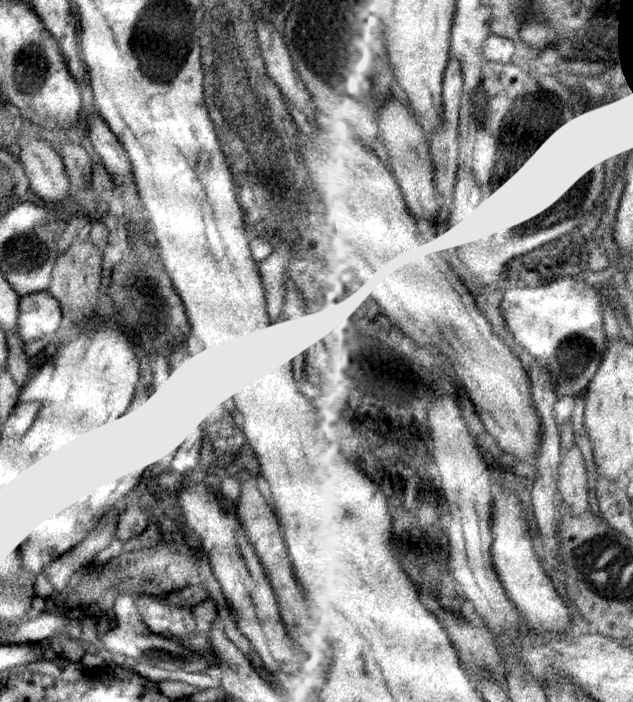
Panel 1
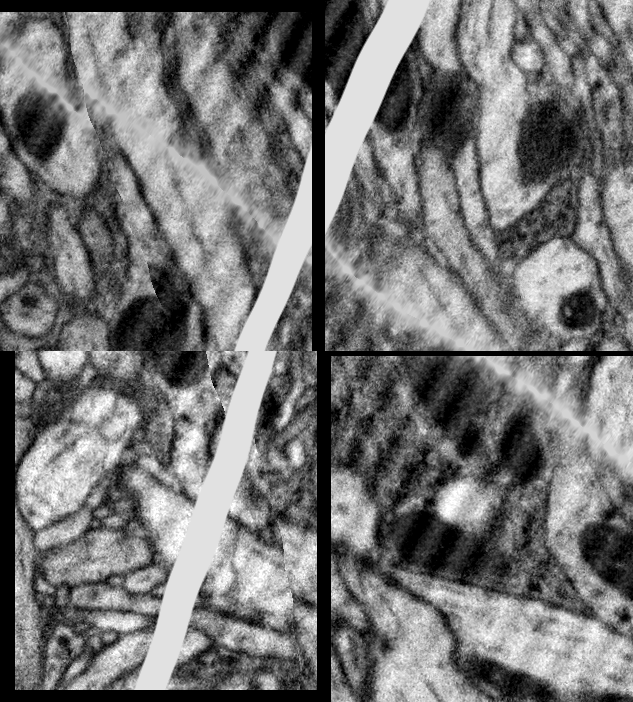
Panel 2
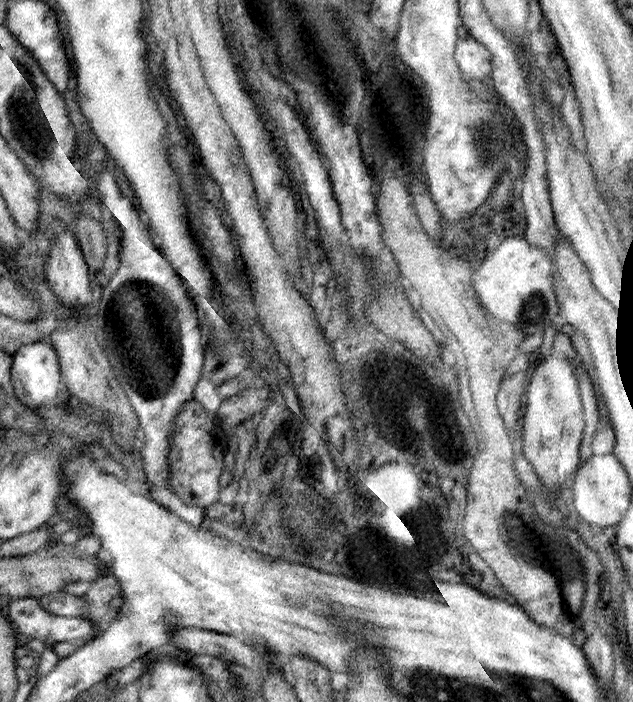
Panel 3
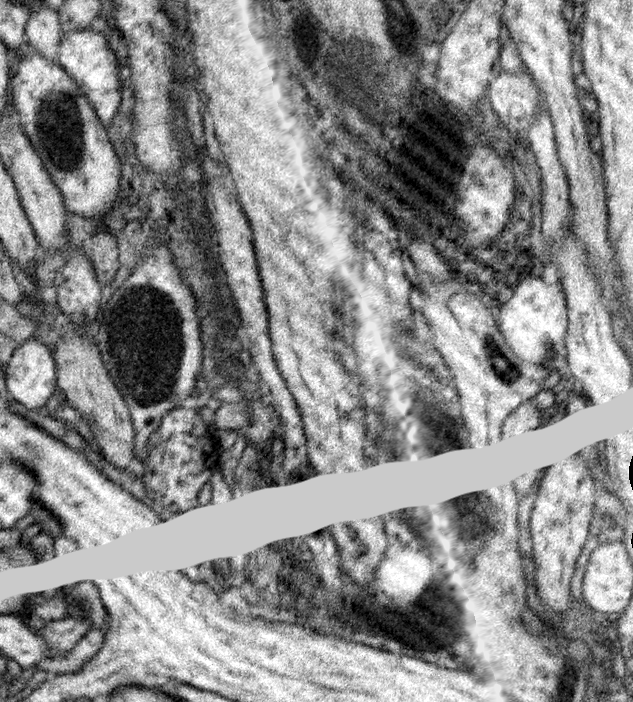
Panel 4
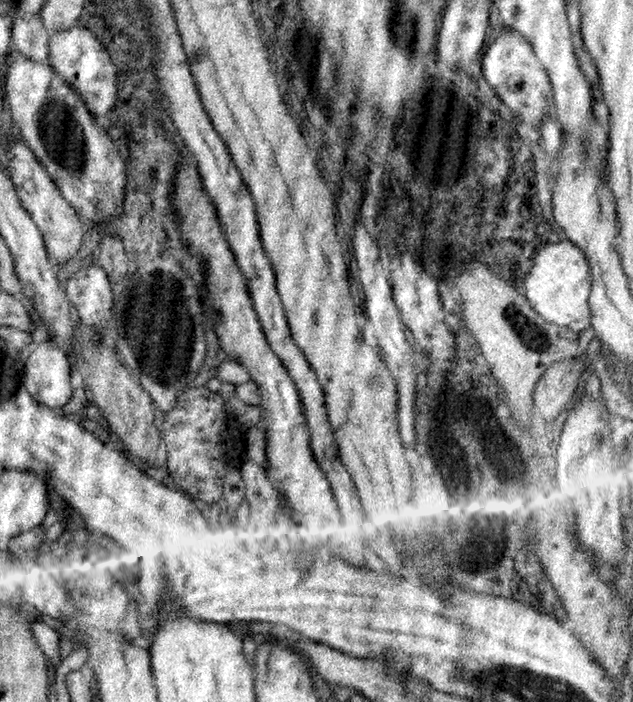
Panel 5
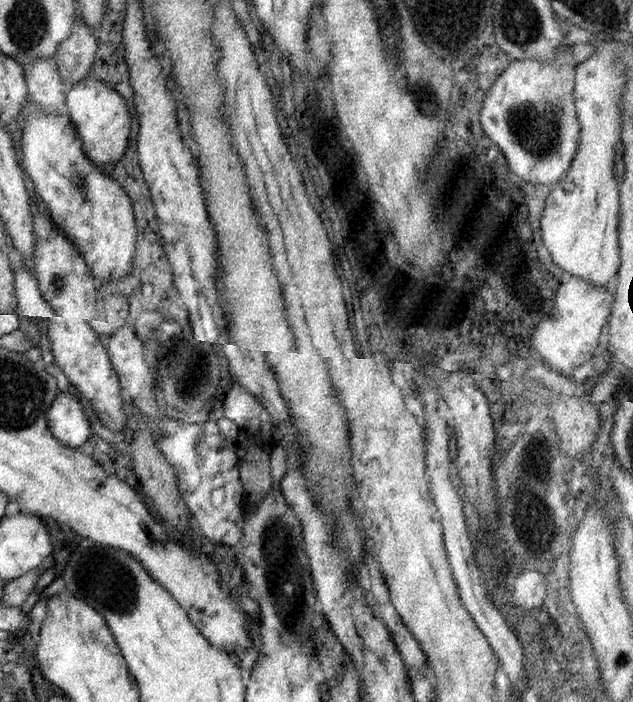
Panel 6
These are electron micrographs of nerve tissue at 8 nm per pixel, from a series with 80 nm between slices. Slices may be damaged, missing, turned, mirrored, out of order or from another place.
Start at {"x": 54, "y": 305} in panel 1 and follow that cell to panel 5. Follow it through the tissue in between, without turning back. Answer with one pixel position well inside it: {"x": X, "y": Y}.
{"x": 48, "y": 373}

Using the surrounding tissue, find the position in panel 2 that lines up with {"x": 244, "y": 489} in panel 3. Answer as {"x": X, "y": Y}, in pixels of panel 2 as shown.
{"x": 295, "y": 457}

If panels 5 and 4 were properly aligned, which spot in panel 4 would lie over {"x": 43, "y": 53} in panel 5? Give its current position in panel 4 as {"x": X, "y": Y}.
{"x": 57, "y": 62}

